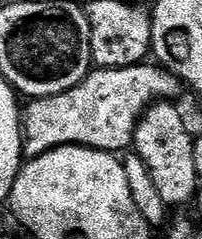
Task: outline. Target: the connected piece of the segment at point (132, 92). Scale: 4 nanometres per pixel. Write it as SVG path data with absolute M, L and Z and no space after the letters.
M140 63L124 69L92 68L87 78L77 83L77 87L59 93L56 97L41 97L32 100L31 106L26 106L26 156L38 157L40 153L48 153L49 150L59 149L63 145L84 145L86 149L103 149L107 153L118 154L119 149L126 150L134 142L135 129L143 118L143 114L158 102L175 99L179 89L181 90L179 78L155 63Z

